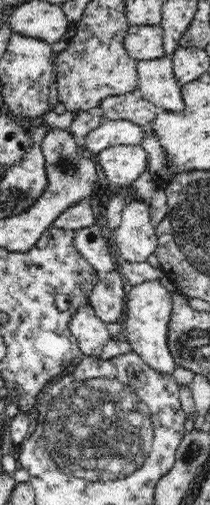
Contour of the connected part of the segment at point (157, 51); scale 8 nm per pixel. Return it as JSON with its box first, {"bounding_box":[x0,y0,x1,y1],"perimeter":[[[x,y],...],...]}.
{"bounding_box":[124,25,165,61],"perimeter":[[[161,25],[130,26],[124,37],[128,56],[138,61],[158,60],[165,57],[164,33]]]}

